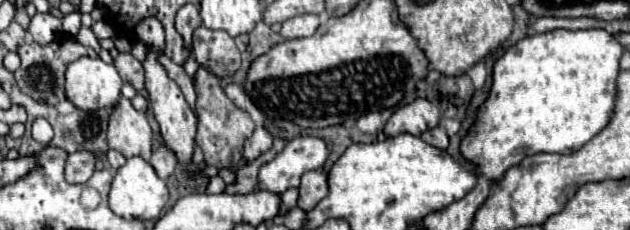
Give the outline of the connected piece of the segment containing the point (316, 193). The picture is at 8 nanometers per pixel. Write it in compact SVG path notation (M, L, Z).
M311 170L303 174L303 188L299 188L299 206L303 210L313 210L319 200L329 194L327 186L327 172L325 170Z

